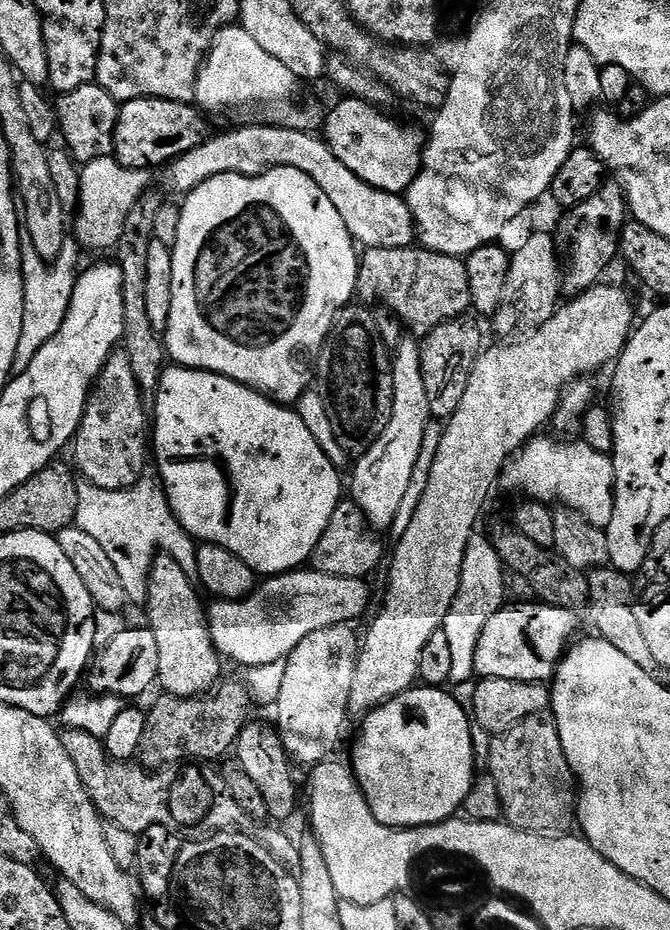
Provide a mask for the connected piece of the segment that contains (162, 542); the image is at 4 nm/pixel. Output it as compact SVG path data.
M145 479L134 488L125 488L123 492L111 492L96 488L87 482L81 483L78 487L78 510L75 522L77 528L93 536L102 549L106 550L107 557L114 562L118 578L122 580L127 599L132 604L134 602L140 605L143 605L148 598L148 575L152 569L152 562L158 555L158 550L163 550L167 555L174 557L184 572L192 574L196 570L198 549L197 541L184 531L184 527L176 521L176 515L168 507L168 498L164 494L163 487L158 486L155 479L147 480Z

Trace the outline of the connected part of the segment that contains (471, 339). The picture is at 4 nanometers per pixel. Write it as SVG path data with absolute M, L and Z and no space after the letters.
M468 318L449 320L448 323L438 325L435 330L423 337L420 350L422 382L426 386L429 413L435 419L437 416L441 422L447 422L456 413L462 402L462 394L466 394L472 367L481 352L480 328L476 324L471 324Z

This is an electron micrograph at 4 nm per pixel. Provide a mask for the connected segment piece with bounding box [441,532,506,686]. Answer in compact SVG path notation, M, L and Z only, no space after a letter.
M473 532L467 539L463 552L462 574L459 576L454 602L451 603L451 608L441 624L441 632L446 634L446 642L449 643L450 656L446 659L448 680L456 686L475 677L474 655L482 630L493 614L500 611L506 602L504 576L506 577L506 569L491 539L485 533L482 535L480 532Z

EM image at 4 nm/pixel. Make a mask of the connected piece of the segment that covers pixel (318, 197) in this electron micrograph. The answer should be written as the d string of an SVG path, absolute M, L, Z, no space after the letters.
M270 167L267 170L260 172L255 176L247 176L245 174L241 174L239 172L232 172L233 170L224 170L219 174L213 174L209 177L208 180L203 181L197 188L193 188L193 190L187 193L186 198L188 201L184 204L184 209L180 212L180 221L176 224L176 244L173 243L171 245L172 249L172 257L174 258L174 282L172 283L172 301L170 302L170 316L168 327L166 331L163 333L162 339L166 345L166 352L169 357L172 356L177 365L181 368L198 368L202 372L217 372L220 376L229 376L231 380L236 380L240 384L244 384L248 388L254 388L257 392L264 393L265 396L285 405L291 405L293 402L296 402L301 395L303 395L305 389L309 387L310 384L310 369L314 364L314 357L318 351L317 345L312 344L287 344L284 340L271 340L268 337L268 324L264 320L260 320L260 312L280 312L280 316L285 320L286 323L292 324L292 328L296 332L305 332L306 335L309 336L310 339L316 340L315 342L323 342L324 339L328 337L328 335L333 331L332 329L332 319L335 321L337 319L338 313L342 306L347 305L349 303L348 300L351 296L355 297L357 295L356 290L356 276L360 273L360 261L358 259L358 248L354 243L353 236L348 233L346 228L346 223L342 220L340 214L338 214L338 209L334 207L333 202L330 202L329 198L326 198L326 194L322 192L318 185L315 184L302 170L296 168L288 168L288 167Z

